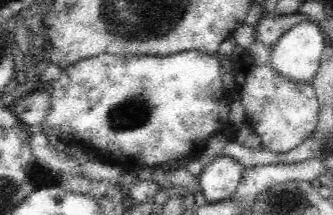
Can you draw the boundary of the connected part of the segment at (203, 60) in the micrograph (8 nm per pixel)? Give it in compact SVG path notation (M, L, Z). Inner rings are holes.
M178 52L174 53L174 56L148 56L148 54L133 54L133 55L118 55L110 53L100 53L97 56L90 56L84 60L78 60L74 64L70 64L62 70L61 76L58 80L50 82L44 86L44 95L48 95L50 100L50 111L47 113L46 119L41 124L42 133L44 135L47 132L56 132L62 135L62 141L75 143L84 142L86 146L92 146L96 148L100 154L100 158L111 164L120 166L124 171L134 171L142 166L160 168L164 162L170 162L170 160L184 160L184 158L196 159L198 158L203 149L206 146L206 141L211 135L222 132L229 137L229 140L234 140L242 146L248 148L260 148L261 138L254 132L254 129L248 124L242 124L240 128L237 126L231 126L228 122L228 116L230 116L230 109L224 103L224 85L222 84L222 68L220 60L216 60L216 56L212 56L202 52Z

